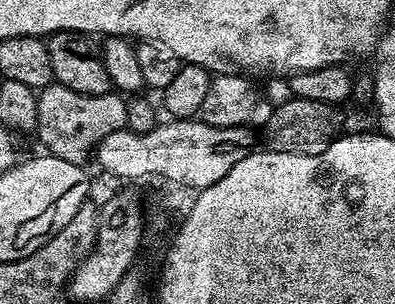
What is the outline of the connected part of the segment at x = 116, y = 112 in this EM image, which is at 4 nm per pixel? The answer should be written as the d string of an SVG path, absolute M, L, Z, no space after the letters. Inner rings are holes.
M53 82L49 87L43 87L38 91L36 136L38 135L39 141L46 146L43 148L49 154L60 157L64 161L85 164L87 162L86 158L89 155L91 158L95 154L100 141L104 141L104 137L108 137L108 133L127 130L126 118L129 115L127 104L127 100L113 90L103 95L85 95L84 93L76 93L76 89L68 89L64 85Z

